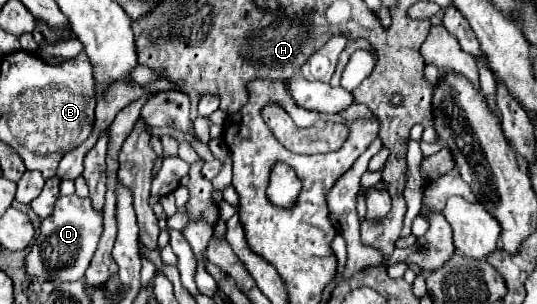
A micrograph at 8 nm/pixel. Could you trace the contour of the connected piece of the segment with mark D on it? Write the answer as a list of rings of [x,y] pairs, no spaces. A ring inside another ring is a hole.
[[[77,195],[59,197],[55,209],[41,223],[41,235],[35,237],[31,253],[25,257],[25,271],[39,279],[51,279],[57,283],[75,281],[85,275],[91,255],[99,243],[103,231],[103,217],[93,211],[89,199],[79,199]]]

